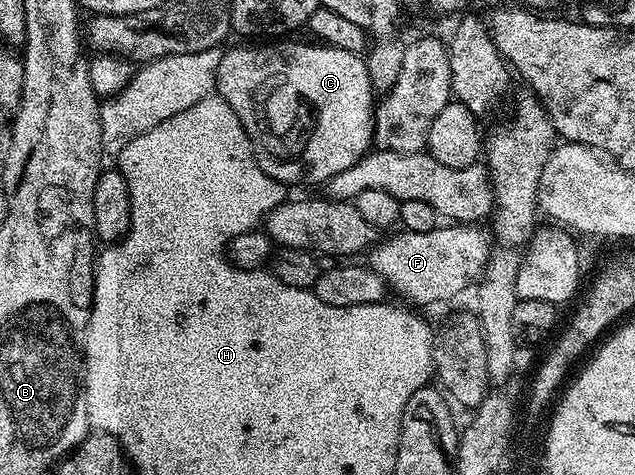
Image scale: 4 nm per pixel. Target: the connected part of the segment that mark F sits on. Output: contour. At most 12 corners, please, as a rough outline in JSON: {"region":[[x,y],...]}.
{"region":[[478,225],[402,229],[368,265],[405,302],[446,303],[481,279]]}

